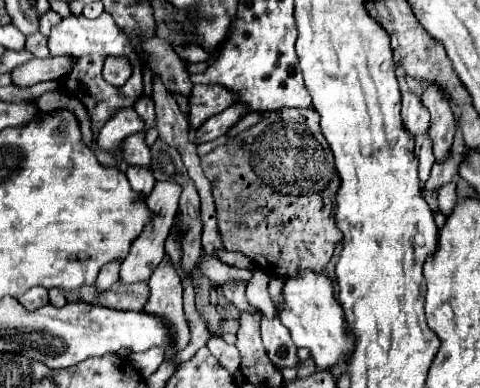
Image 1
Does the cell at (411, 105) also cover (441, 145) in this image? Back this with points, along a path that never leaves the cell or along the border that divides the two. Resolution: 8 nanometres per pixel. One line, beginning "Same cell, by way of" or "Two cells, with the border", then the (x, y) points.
Two cells, with the border (421, 96), (422, 105), (427, 109), (427, 112), (430, 114), (431, 117), (428, 132)

